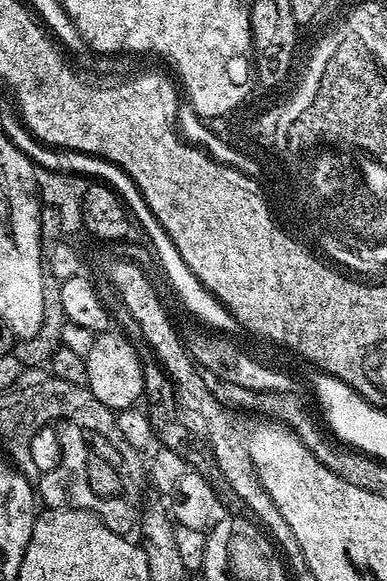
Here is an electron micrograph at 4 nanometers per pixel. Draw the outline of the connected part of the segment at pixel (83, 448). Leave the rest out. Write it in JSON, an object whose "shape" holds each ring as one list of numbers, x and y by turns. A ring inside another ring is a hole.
{"shape":[[61,421,56,424,56,429,61,456,59,457,59,465,55,465,55,469,44,472,36,480,35,491,40,502,51,511,60,507,90,511,105,522,107,529,111,529,111,533,119,533,126,537,132,536,139,523,138,508,133,508,125,500,125,497,116,499,99,497,99,493,94,493,91,489,91,481,87,481,87,461,91,454,91,443,87,438,85,428,74,423]]}

